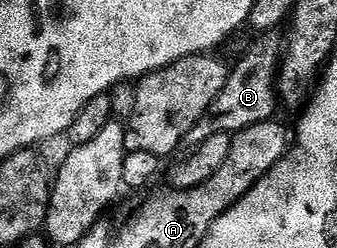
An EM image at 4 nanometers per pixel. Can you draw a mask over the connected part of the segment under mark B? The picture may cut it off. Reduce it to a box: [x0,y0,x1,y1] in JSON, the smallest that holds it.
[191,33,283,143]

